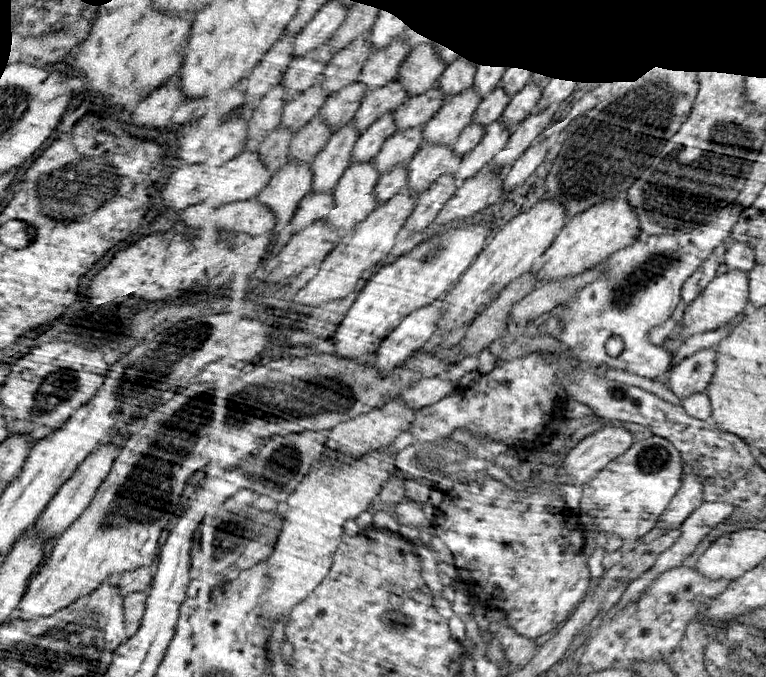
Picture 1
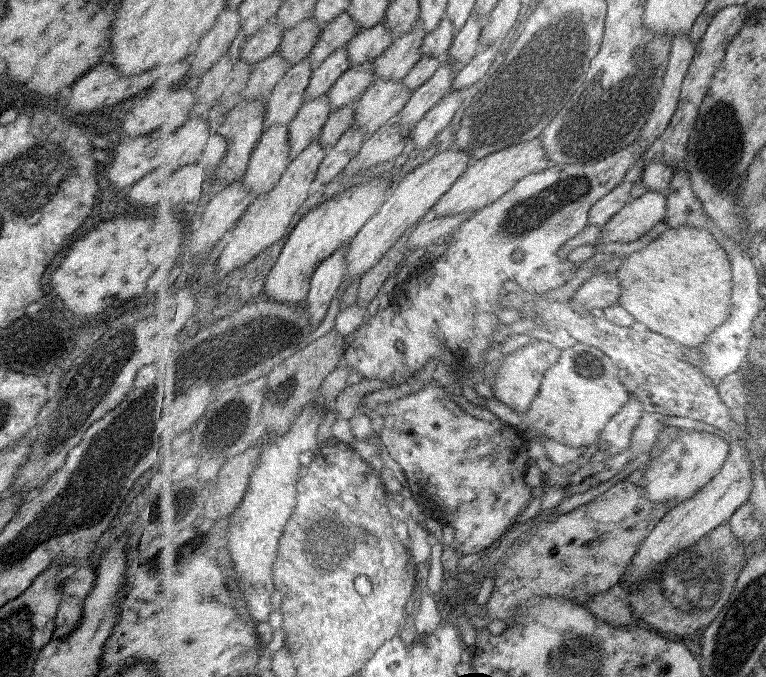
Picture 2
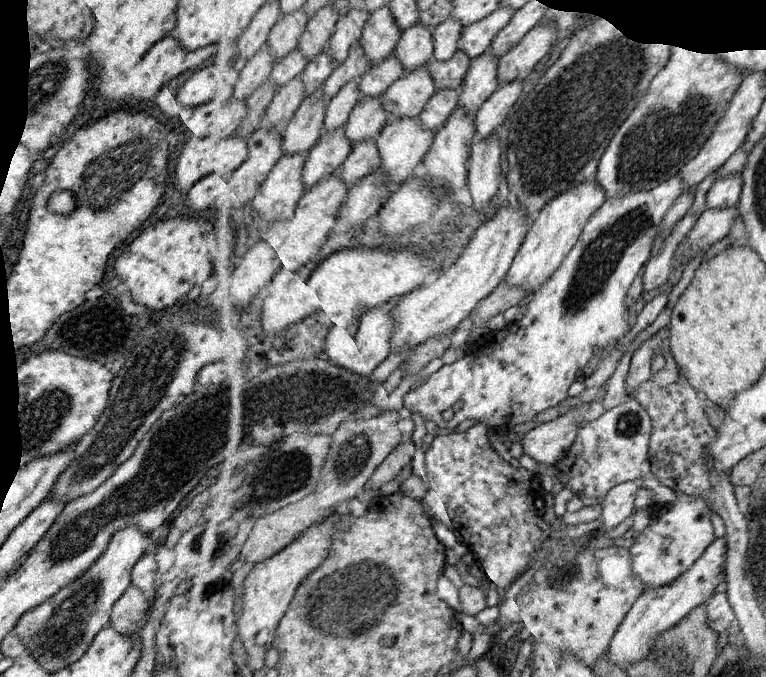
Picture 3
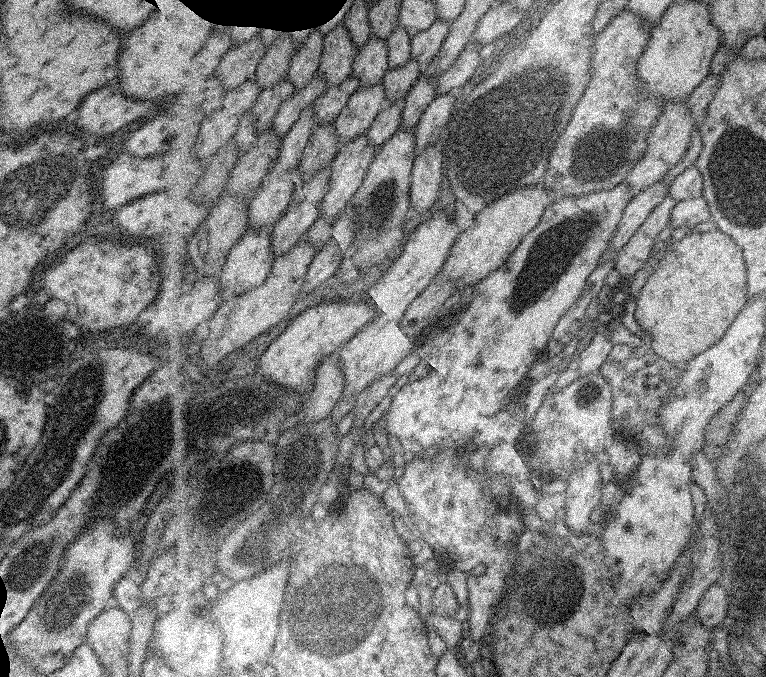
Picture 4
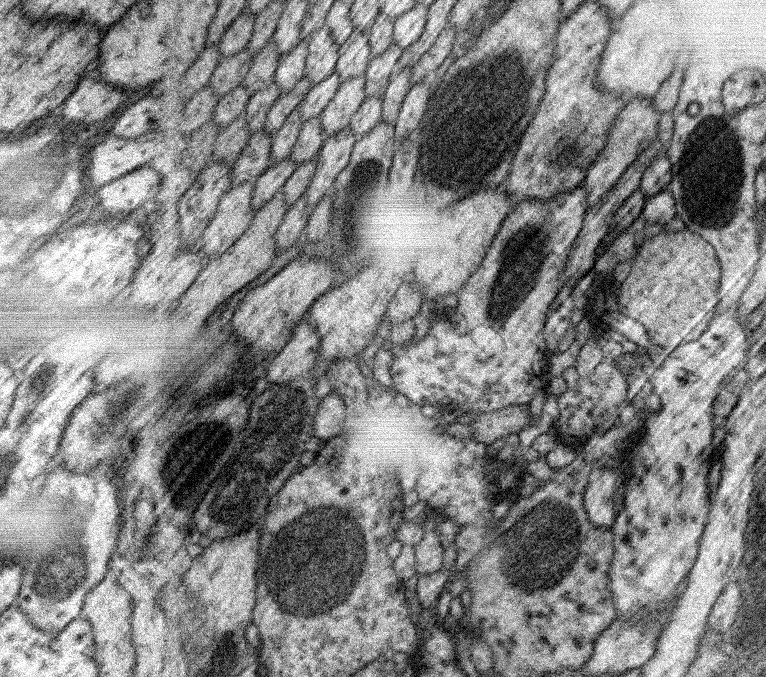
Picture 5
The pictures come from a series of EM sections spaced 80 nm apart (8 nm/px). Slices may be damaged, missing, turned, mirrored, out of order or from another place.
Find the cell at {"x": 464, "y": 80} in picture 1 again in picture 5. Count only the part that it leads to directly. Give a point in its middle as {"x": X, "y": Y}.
{"x": 355, "y": 57}

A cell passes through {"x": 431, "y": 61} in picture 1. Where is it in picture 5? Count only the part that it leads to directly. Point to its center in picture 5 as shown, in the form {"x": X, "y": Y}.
{"x": 322, "y": 61}

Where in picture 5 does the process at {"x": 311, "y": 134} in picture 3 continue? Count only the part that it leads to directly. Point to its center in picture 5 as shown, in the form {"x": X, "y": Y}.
{"x": 255, "y": 161}

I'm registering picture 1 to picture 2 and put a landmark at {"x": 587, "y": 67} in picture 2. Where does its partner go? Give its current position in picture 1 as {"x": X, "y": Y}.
{"x": 662, "y": 144}

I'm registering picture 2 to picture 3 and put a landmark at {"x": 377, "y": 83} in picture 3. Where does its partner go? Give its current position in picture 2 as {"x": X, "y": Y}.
{"x": 356, "y": 61}

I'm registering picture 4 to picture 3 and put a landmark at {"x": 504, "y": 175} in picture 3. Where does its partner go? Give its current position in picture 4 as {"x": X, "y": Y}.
{"x": 448, "y": 168}

